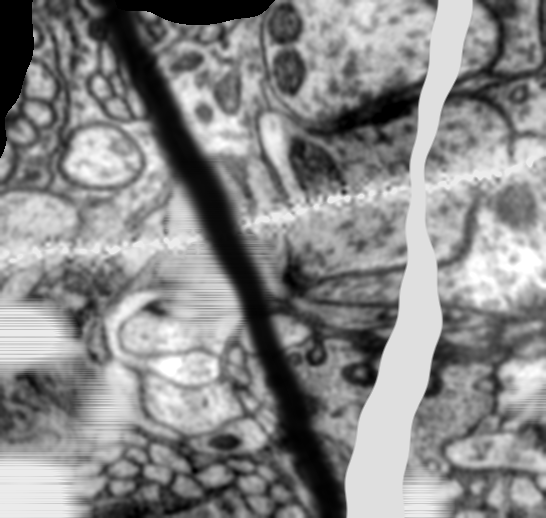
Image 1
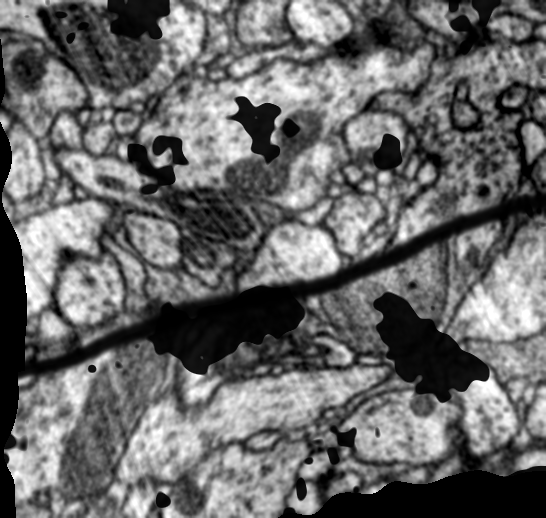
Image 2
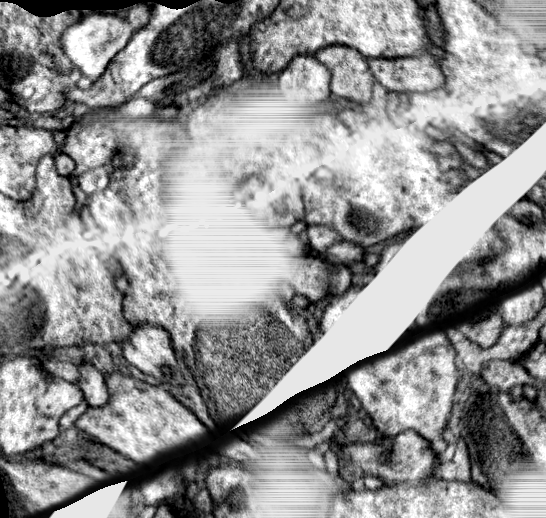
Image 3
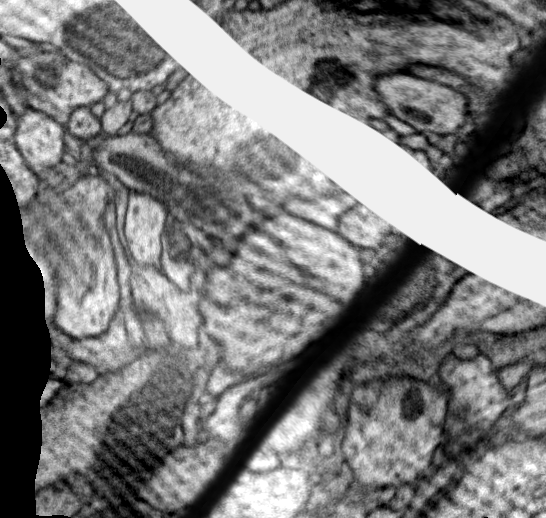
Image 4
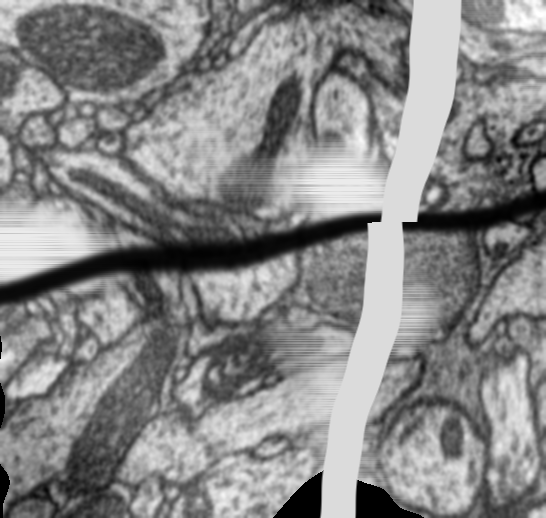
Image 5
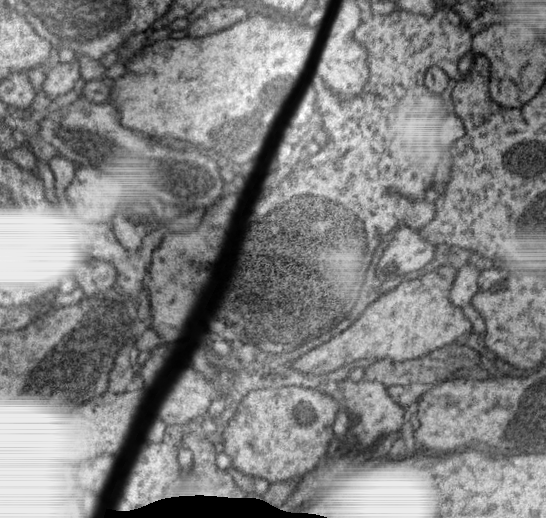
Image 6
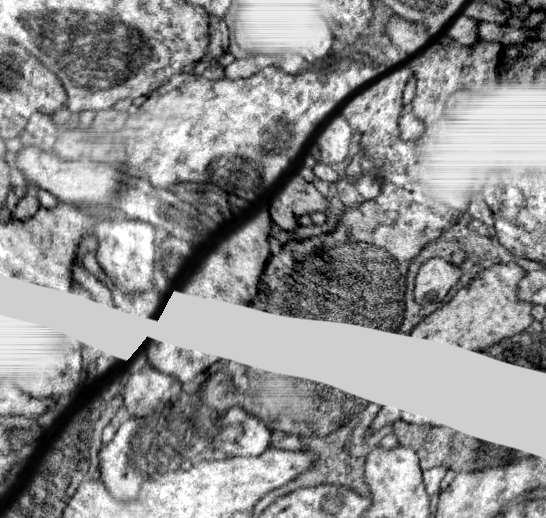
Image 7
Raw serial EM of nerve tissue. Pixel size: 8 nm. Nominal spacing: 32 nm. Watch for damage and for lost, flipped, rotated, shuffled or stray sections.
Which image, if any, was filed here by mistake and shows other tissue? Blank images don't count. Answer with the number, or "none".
1

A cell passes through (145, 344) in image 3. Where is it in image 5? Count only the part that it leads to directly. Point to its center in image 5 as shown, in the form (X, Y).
(504, 234)

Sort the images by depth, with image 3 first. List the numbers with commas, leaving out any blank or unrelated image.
3, 6, 4, 5, 2, 7

